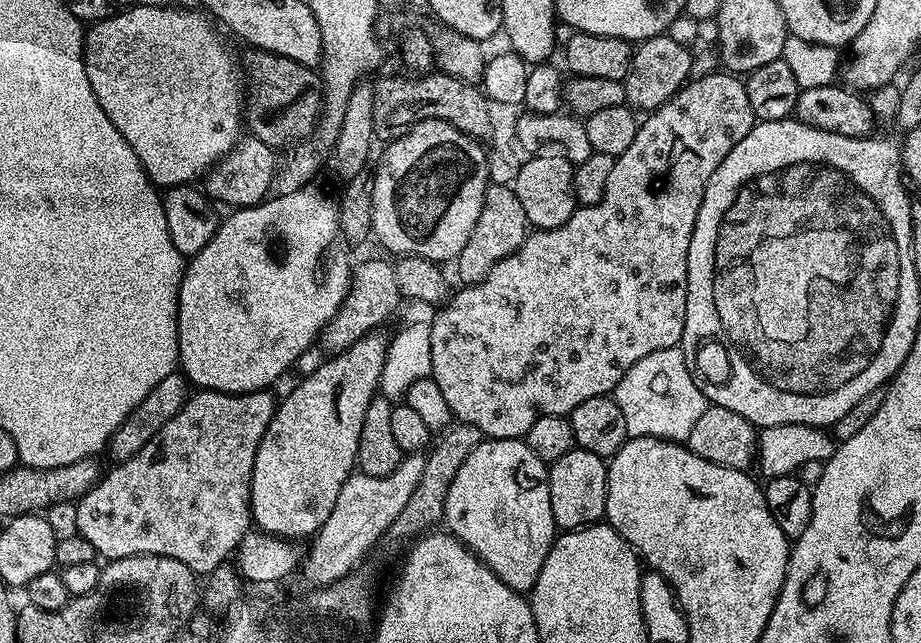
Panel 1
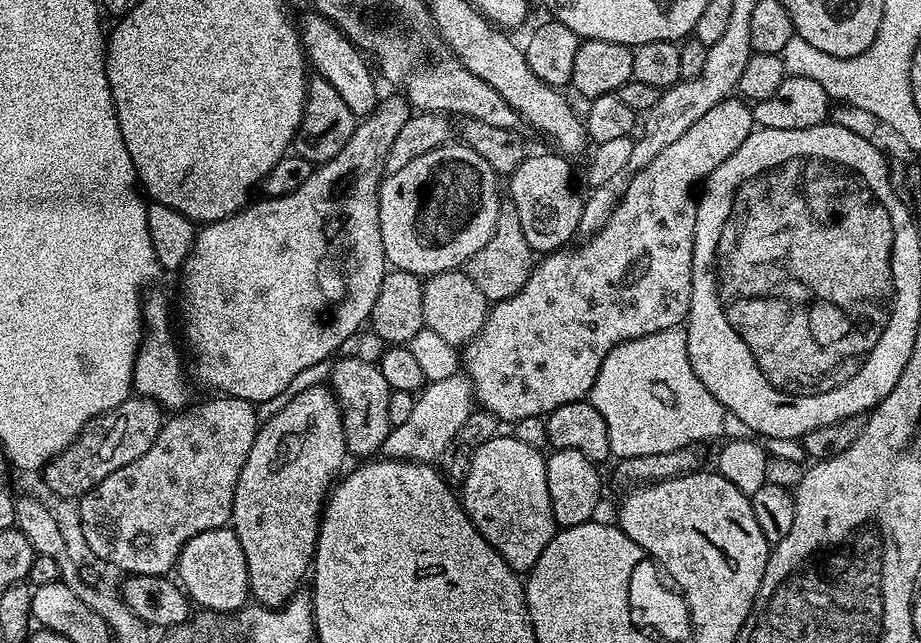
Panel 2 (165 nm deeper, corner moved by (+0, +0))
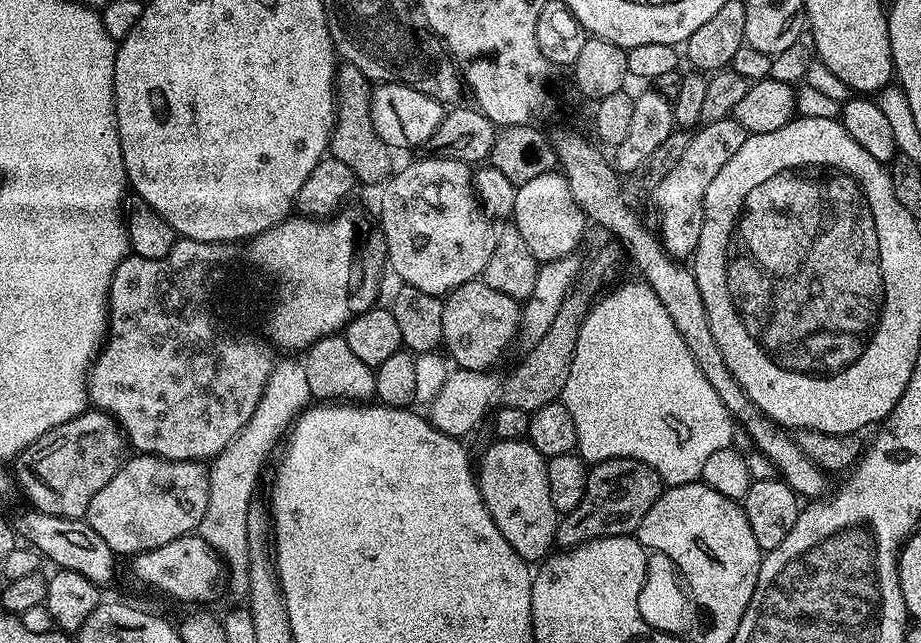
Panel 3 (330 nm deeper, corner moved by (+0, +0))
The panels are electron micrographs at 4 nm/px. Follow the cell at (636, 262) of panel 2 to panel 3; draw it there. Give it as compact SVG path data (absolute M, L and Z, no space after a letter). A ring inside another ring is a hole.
M727 118L713 122L699 129L700 133L693 135L688 147L683 151L674 168L666 178L658 183L654 193L656 208L660 211L660 228L658 236L664 246L664 251L677 261L684 262L695 257L698 238L702 238L702 222L704 221L704 199L710 182L714 182L718 170L744 148L745 140L750 133L742 127L735 118Z

